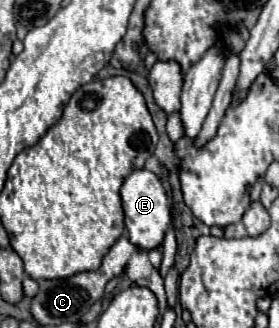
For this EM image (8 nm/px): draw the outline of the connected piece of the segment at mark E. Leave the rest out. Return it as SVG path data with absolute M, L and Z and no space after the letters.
M136 169L126 177L126 181L120 189L120 197L122 197L122 209L124 209L124 225L130 233L130 241L136 247L142 247L146 251L158 247L172 221L166 189L164 189L160 177L148 169Z

